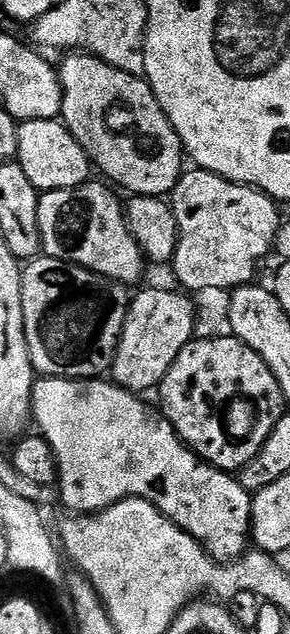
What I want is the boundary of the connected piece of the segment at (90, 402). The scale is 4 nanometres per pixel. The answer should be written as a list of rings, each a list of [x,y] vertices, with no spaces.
[[[40,377],[36,381],[33,392],[31,393],[31,408],[33,422],[37,427],[38,433],[51,445],[51,450],[55,453],[57,461],[57,486],[63,489],[63,502],[69,509],[75,510],[80,515],[97,514],[100,510],[108,510],[118,502],[124,502],[126,498],[143,498],[151,502],[158,508],[164,516],[173,524],[177,524],[186,534],[193,536],[203,545],[207,555],[216,558],[218,562],[234,562],[237,558],[242,558],[249,550],[249,539],[251,537],[251,500],[252,491],[246,490],[234,473],[219,470],[212,466],[210,462],[203,461],[194,450],[190,450],[179,438],[178,432],[171,426],[171,421],[163,417],[158,409],[150,410],[142,402],[138,393],[124,390],[122,386],[115,385],[111,380],[80,380],[77,378],[48,378]]]

